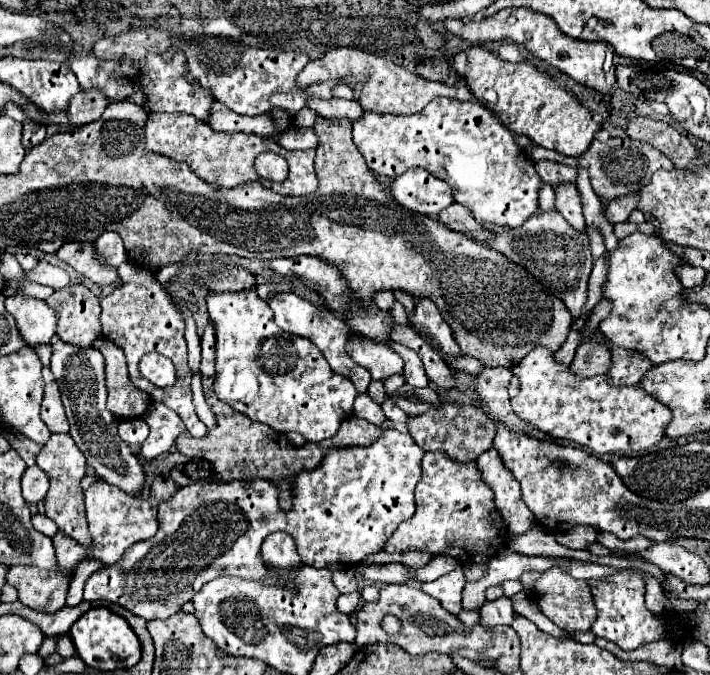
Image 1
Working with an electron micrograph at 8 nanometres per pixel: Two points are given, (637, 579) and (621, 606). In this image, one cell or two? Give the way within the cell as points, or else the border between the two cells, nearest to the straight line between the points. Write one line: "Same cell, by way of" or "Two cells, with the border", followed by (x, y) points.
Same cell, by way of (624, 584), (619, 604)

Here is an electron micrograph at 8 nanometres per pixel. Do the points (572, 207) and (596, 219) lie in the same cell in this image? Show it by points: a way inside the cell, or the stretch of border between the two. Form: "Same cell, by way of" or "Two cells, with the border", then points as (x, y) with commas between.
Two cells, with the border (575, 182), (577, 189), (579, 190), (579, 193), (582, 197), (583, 213), (587, 227)

